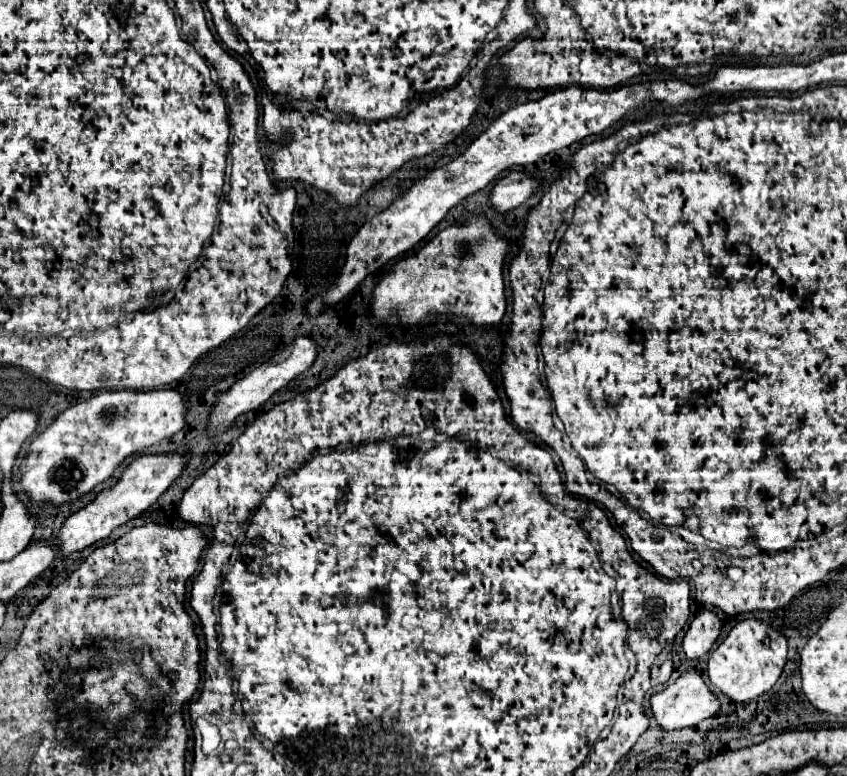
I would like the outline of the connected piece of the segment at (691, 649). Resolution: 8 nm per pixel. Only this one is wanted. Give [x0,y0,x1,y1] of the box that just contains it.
[682,611,722,659]

